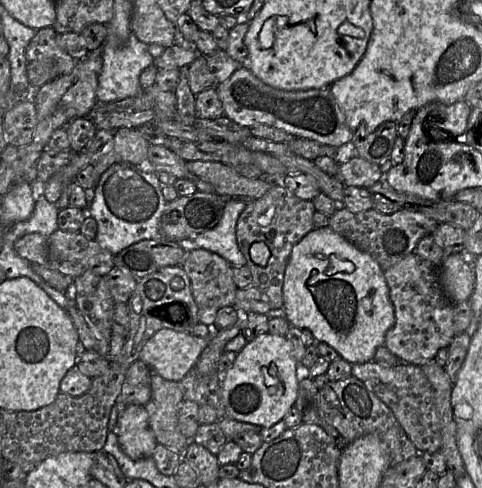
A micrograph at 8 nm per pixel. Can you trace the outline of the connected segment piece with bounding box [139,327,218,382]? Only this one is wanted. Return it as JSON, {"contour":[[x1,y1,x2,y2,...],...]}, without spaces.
{"contour":[[212,328,206,338,162,329,143,346,139,359,153,374,169,381,181,381,195,366,202,351,218,332]]}

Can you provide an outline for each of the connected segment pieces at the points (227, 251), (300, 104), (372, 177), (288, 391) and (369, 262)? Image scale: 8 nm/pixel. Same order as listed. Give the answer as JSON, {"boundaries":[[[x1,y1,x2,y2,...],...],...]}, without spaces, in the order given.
{"boundaries":[[[240,198,224,199,222,217,213,229,177,243,185,252,206,249,225,258,233,267,246,266,245,256,239,249,236,238,237,220,246,207,246,201]],[[242,64,227,80,218,83,216,90,223,105,224,115,239,125,244,127,270,126,281,129,293,137,306,138,336,148,347,149,351,144,353,131,347,125,343,111,332,96,329,86,297,91,276,89,257,78,247,64]],[[353,155,343,163,339,163,337,178,345,187,368,187,384,178,379,165,373,164,359,156]],[[262,334,238,352,233,366,223,375,222,400,235,420,268,428,282,421,294,407,301,378,292,343,285,337]],[[329,226,313,229,292,248,284,275,283,298,285,319,292,326,309,329,317,341,333,347,351,364,373,361,376,350,384,346,386,333,395,323,384,270,369,254]]]}

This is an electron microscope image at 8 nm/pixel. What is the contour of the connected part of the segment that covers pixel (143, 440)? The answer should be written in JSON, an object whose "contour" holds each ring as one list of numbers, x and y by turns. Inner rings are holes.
{"contour":[[142,405,124,406,112,432,117,435,121,450,132,460,151,457,158,444]]}

